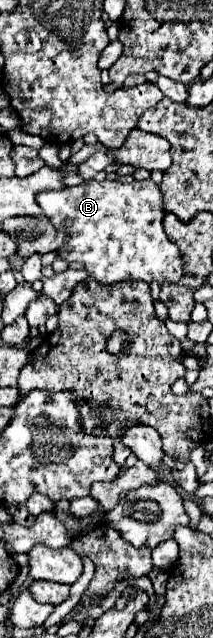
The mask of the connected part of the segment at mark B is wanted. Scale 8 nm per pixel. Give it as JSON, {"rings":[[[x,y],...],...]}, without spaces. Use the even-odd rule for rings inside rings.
{"rings":[[[88,181],[84,185],[76,185],[76,187],[66,187],[66,189],[60,189],[60,191],[46,191],[46,193],[40,193],[38,195],[38,205],[42,205],[42,213],[46,217],[50,217],[50,221],[54,221],[54,225],[62,227],[66,225],[68,229],[68,239],[66,239],[66,245],[62,245],[62,249],[58,249],[58,257],[60,259],[66,259],[68,263],[72,261],[80,261],[84,263],[84,269],[88,273],[88,277],[96,279],[100,285],[114,285],[114,283],[120,283],[120,281],[128,281],[128,279],[140,279],[140,281],[158,281],[160,285],[162,283],[178,283],[182,277],[184,277],[184,259],[182,259],[182,253],[180,249],[166,237],[164,233],[164,225],[162,225],[162,219],[164,219],[164,205],[162,205],[162,191],[160,187],[154,185],[154,181],[132,181],[132,183],[120,183],[120,181]]]}

